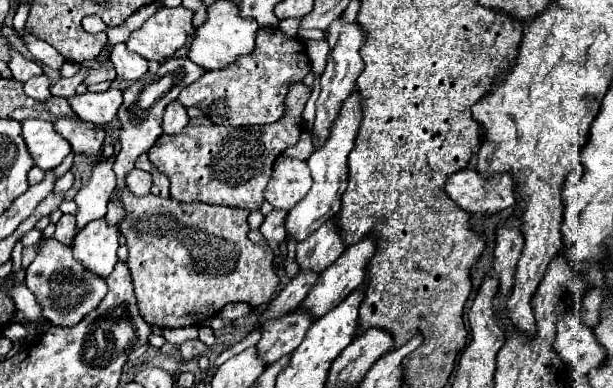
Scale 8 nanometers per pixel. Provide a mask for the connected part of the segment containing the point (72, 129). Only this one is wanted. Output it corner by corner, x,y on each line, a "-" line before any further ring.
58,119
54,123
56,131
72,145
74,155
84,155
90,159
90,165
94,167
98,161
104,161
102,157
102,145
104,145
104,131
94,129
92,123
78,123
72,119

